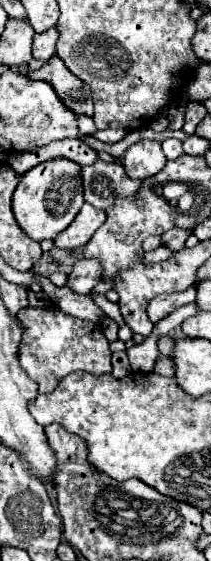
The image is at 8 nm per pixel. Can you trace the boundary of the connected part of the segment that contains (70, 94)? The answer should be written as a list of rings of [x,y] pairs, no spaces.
[[[55,55],[37,71],[27,73],[31,79],[39,79],[39,81],[47,81],[57,97],[63,101],[63,105],[73,111],[77,117],[79,115],[89,115],[93,117],[93,99],[91,99],[91,89],[77,79],[75,75],[71,75],[71,71],[67,71],[63,67],[61,59],[55,59]]]

